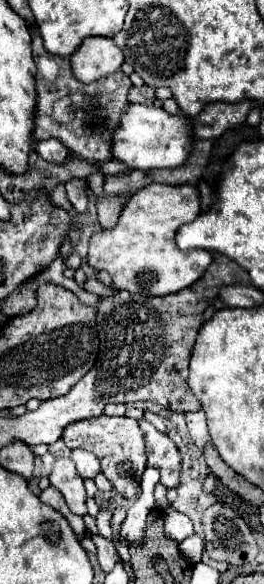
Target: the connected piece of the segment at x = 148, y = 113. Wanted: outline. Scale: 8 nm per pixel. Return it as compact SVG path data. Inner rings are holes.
M128 105L120 115L120 123L112 135L112 159L134 169L174 169L182 165L192 149L190 123L184 115L168 115L162 107L154 105Z

